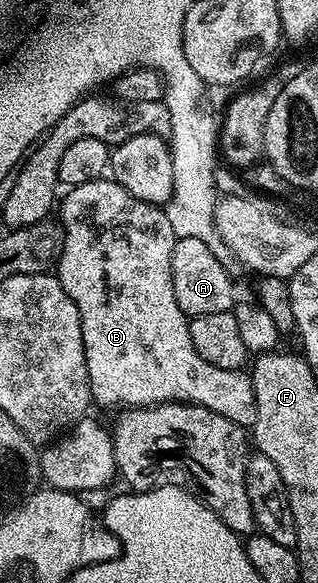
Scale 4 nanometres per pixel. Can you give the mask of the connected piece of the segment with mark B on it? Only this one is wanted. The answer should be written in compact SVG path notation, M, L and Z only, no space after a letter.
M109 176L79 184L64 193L59 225L65 243L57 259L55 276L79 312L92 401L105 410L117 411L162 406L164 402L187 402L227 416L236 426L251 428L257 419L252 377L244 369L224 370L207 364L195 352L195 344L191 344L189 318L175 300L171 280L171 252L175 252L178 238L166 211L131 196L127 188Z

